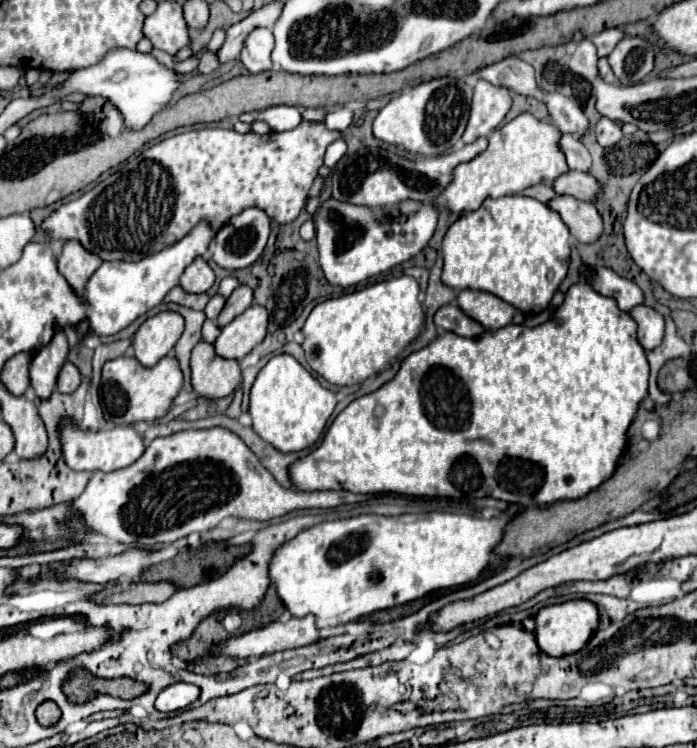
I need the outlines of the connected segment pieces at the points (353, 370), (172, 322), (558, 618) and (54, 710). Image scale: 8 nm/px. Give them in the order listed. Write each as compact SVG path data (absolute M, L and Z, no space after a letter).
M399 276L321 302L313 308L301 330L305 334L303 350L307 364L335 386L353 386L373 374L389 370L391 360L395 360L423 332L425 314L417 298L417 280Z
M159 312L147 318L133 338L133 356L143 368L155 366L167 356L183 334L183 316L175 312Z
M581 598L581 600L569 600L569 602L545 606L539 610L535 620L537 620L535 636L539 648L549 656L567 656L581 650L587 644L587 640L593 636L599 622L599 610L593 602Z
M51 700L43 702L43 704L37 708L35 714L37 714L37 722L39 722L41 726L53 726L53 724L57 724L59 718L61 718L59 706L57 706L55 702L51 702Z

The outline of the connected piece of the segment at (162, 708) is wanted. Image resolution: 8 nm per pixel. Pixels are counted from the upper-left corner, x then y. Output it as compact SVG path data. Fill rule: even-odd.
M177 682L159 692L159 696L155 700L155 708L159 712L167 712L167 714L179 712L179 710L187 708L189 704L193 704L199 698L199 694L201 694L201 690L195 684Z

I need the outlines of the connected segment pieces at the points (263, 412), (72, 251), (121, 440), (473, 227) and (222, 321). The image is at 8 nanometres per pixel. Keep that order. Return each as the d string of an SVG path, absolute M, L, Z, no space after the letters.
M273 356L257 374L251 388L249 414L253 418L253 430L279 452L301 452L313 446L323 434L327 420L337 406L337 398L331 390L323 388L293 356Z
M67 240L63 244L63 250L57 258L59 272L65 276L65 280L75 288L75 292L81 292L89 276L101 266L101 258L93 252L89 252L81 242Z
M65 420L63 428L61 428L61 444L63 444L63 456L65 456L67 466L73 470L89 470L89 472L93 472L93 470L113 472L113 470L127 468L133 462L137 462L145 452L143 436L139 432L135 432L135 428L131 428L131 426L109 428L109 430L101 430L101 432L83 432L79 428L73 428Z
M503 196L503 198L497 198L497 200L487 198L477 210L463 214L463 216L461 216L457 222L453 222L451 228L447 230L447 234L445 234L445 238L443 238L443 260L445 260L445 266L443 266L443 276L441 276L441 280L443 280L443 284L447 284L449 288L455 288L455 290L465 290L465 288L467 288L467 290L483 290L483 292L489 292L489 294L493 294L493 296L497 296L497 298L509 302L511 306L515 306L515 308L517 308L521 314L525 314L527 318L531 318L531 316L537 316L537 314L541 314L543 310L549 308L549 304L551 304L551 300L553 300L553 296L555 296L559 284L563 282L563 278L565 278L565 274L567 274L569 252L571 252L569 230L567 230L567 226L563 224L561 216L559 216L557 212L549 210L547 204L543 204L543 202L539 202L539 200L533 200L533 198L527 198L527 196Z
M239 286L237 290L233 290L233 294L227 298L225 308L221 310L219 318L215 320L215 324L219 328L223 328L225 324L229 324L233 318L237 318L241 312L245 312L253 302L253 292L247 286Z

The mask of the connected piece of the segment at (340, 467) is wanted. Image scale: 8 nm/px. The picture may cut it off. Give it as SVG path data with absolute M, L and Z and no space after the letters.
M587 282L573 284L563 304L557 308L553 320L547 320L541 326L525 328L509 324L495 332L483 334L481 338L461 338L453 332L445 332L437 340L433 340L423 350L407 356L397 372L397 376L379 388L373 394L361 396L353 400L329 426L325 440L317 450L313 450L307 458L297 460L291 466L293 486L305 492L313 490L349 490L357 494L381 494L395 492L405 496L443 496L443 498L485 498L491 496L495 500L505 500L509 504L519 504L523 508L537 504L553 504L557 500L577 500L577 496L585 496L605 480L605 476L613 476L613 468L617 468L617 456L621 456L621 444L625 444L625 436L629 436L629 424L633 424L633 416L641 402L649 396L649 362L645 348L637 342L637 324L635 320L619 310L613 298L597 294Z

